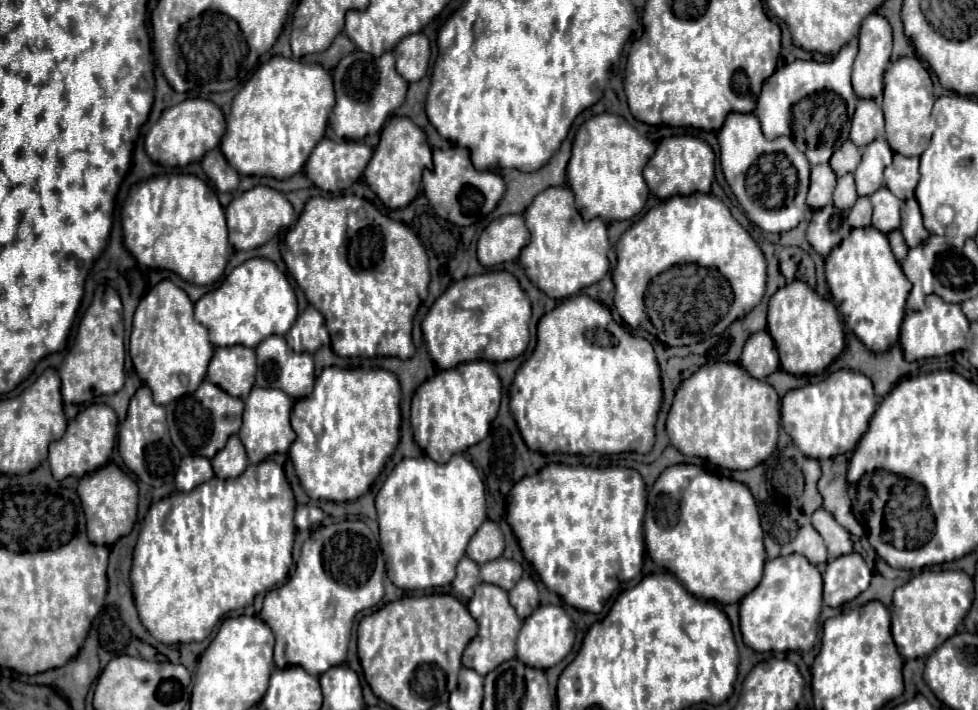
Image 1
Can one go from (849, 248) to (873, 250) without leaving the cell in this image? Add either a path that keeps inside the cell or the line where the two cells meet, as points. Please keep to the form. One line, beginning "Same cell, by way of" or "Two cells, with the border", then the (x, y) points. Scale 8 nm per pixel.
Same cell, by way of (865, 241)

